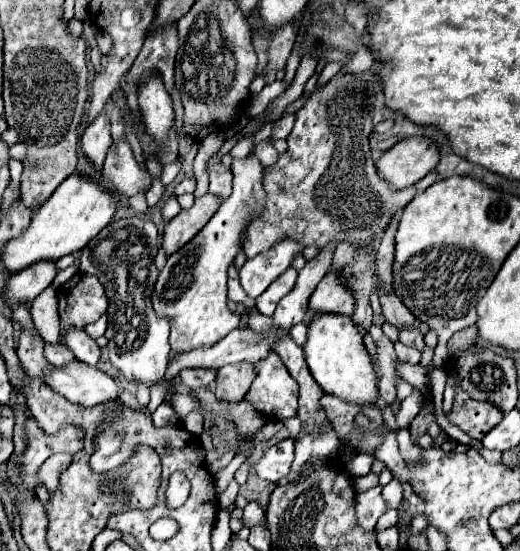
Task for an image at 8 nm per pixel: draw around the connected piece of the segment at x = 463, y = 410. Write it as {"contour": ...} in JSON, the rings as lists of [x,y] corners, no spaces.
{"contour":[[[459,383],[455,384],[455,391],[453,409],[446,417],[454,425],[458,425],[468,437],[480,441],[486,429],[492,429],[504,417],[502,409],[492,405],[490,401],[474,401],[470,397],[464,399]]]}

